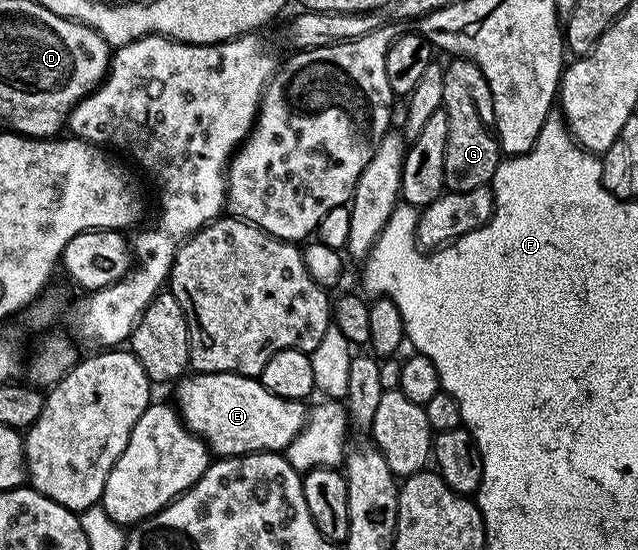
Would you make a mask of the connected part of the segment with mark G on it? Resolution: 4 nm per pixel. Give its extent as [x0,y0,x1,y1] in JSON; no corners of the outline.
[441,58,501,193]

